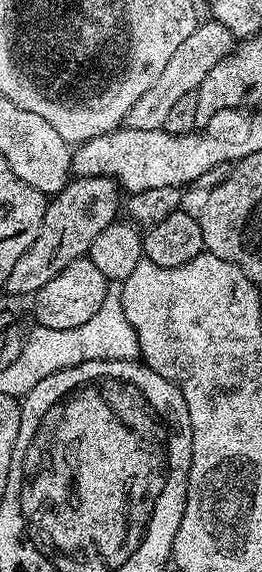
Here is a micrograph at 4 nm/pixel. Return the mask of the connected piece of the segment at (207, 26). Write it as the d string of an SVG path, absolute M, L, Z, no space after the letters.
M214 20L207 21L201 21L194 28L194 32L191 32L190 36L175 49L174 54L166 63L162 76L158 76L158 80L154 81L153 86L130 108L126 119L127 129L163 130L166 118L174 104L187 93L196 92L196 89L202 84L202 80L206 80L210 68L214 68L214 64L218 64L227 54L232 53L234 39L229 30Z

